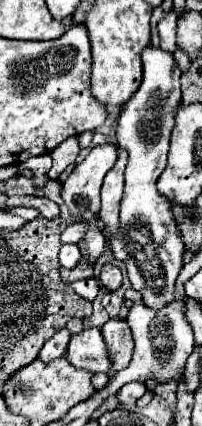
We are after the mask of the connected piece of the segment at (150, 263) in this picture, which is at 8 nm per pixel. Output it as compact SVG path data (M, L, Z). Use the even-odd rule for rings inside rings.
M148 45L142 51L144 79L140 89L124 105L116 137L118 147L128 151L126 189L120 203L120 239L110 239L110 249L116 259L126 263L132 287L138 287L144 303L150 309L160 311L174 299L176 277L184 267L184 243L172 217L172 207L166 207L166 199L158 195L156 179L166 167L170 131L174 127L174 109L180 103L180 67L170 51Z

